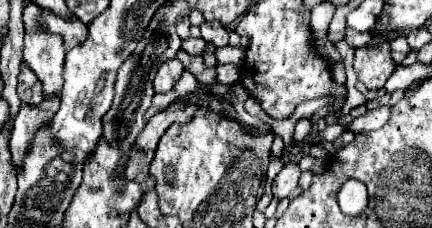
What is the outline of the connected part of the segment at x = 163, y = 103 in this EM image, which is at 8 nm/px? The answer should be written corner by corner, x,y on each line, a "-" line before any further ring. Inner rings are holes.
174,90
172,92
156,93
154,94
154,98
152,98
152,106
146,112
146,118
152,118
156,112
166,110
172,102
180,102
180,100
186,100
186,98
188,98
188,95
178,96

